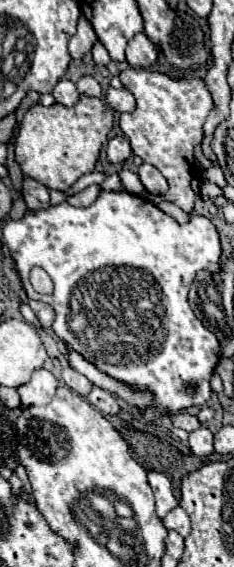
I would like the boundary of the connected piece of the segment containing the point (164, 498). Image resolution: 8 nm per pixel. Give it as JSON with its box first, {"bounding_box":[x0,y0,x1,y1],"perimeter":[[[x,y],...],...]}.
{"bounding_box":[149,471,179,519],"perimeter":[[[149,471],[149,485],[153,489],[153,495],[155,495],[155,505],[157,505],[157,515],[163,519],[173,507],[179,505],[179,501],[175,499],[173,495],[173,487],[171,487],[171,481],[163,475],[163,473],[157,473],[157,471]]]}

